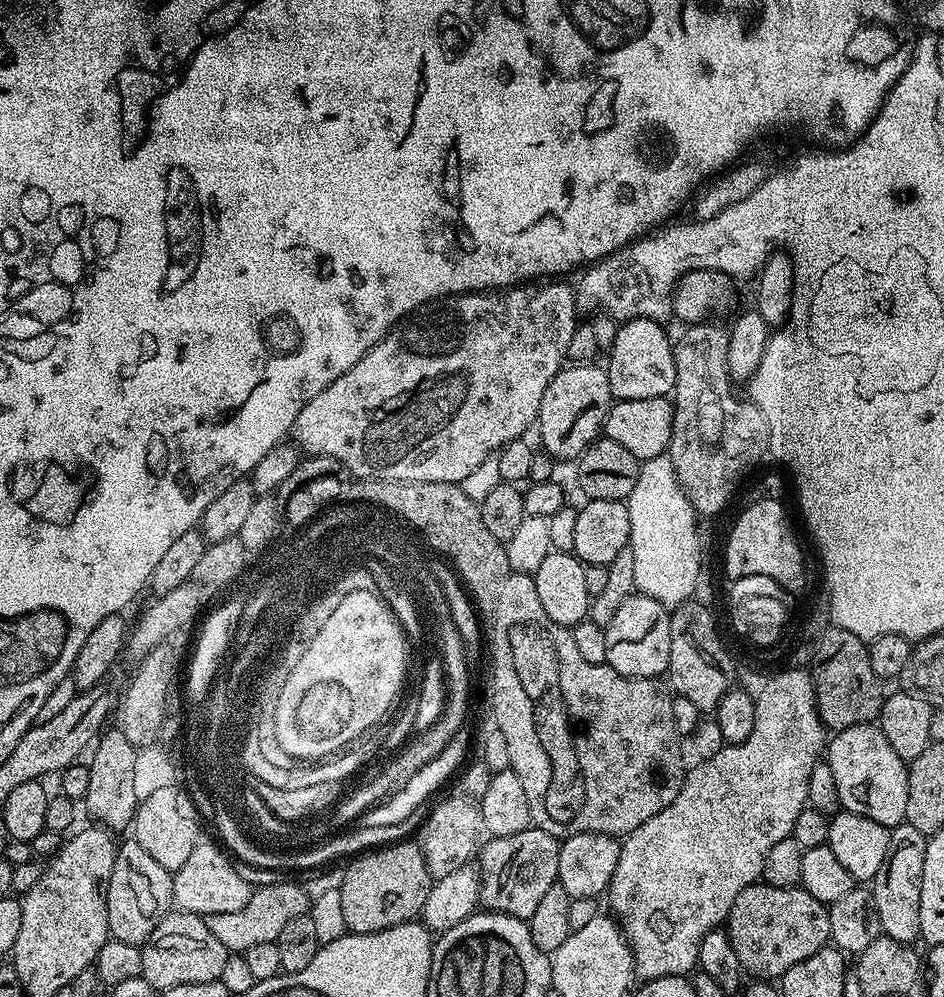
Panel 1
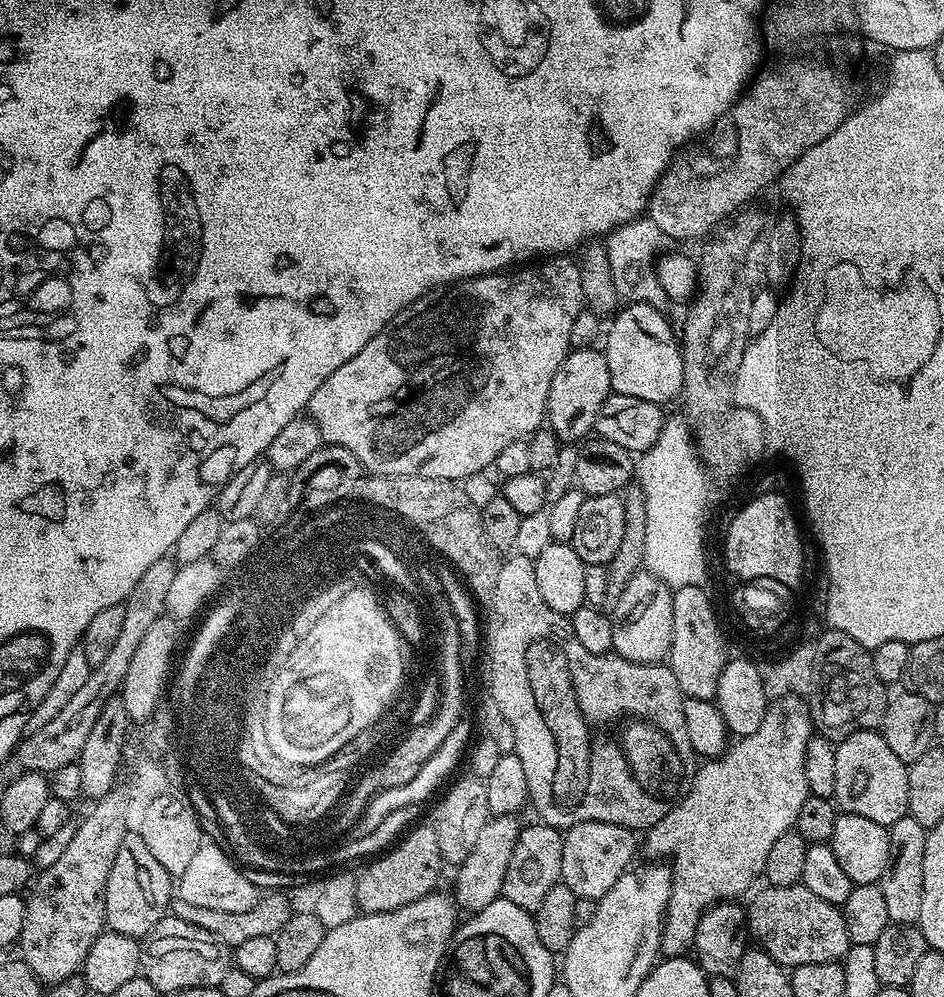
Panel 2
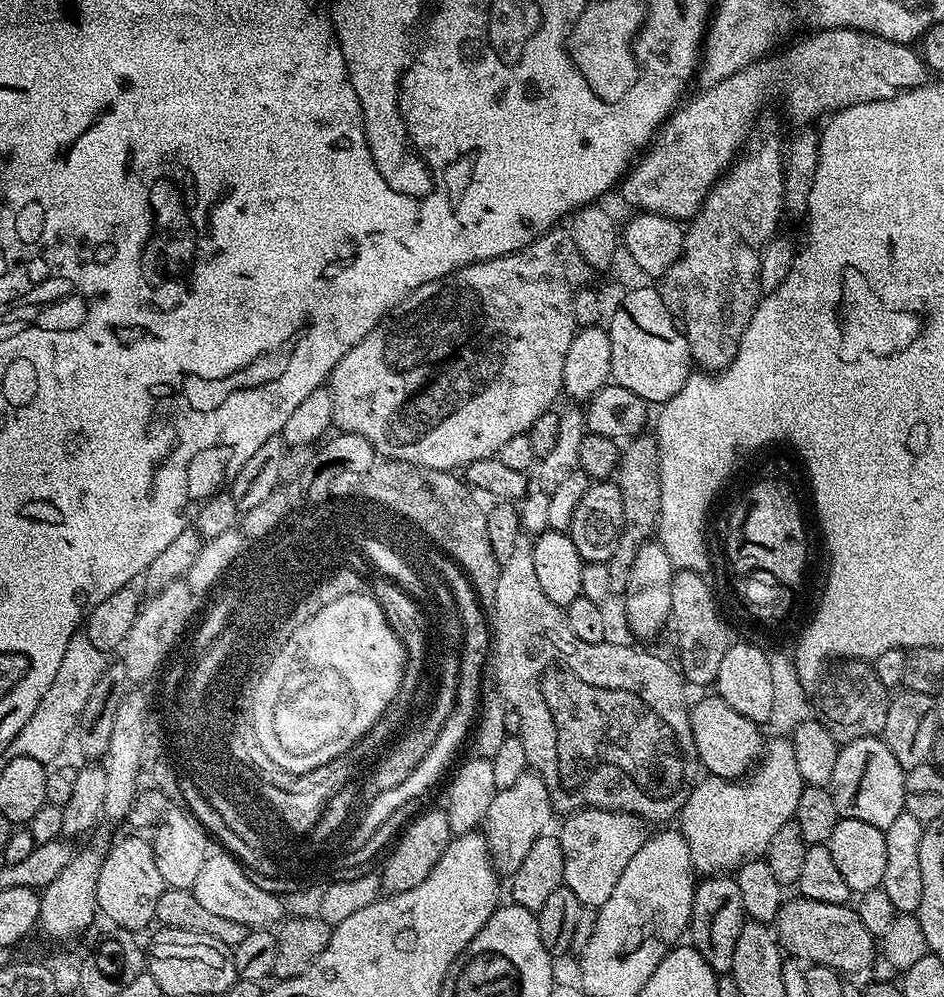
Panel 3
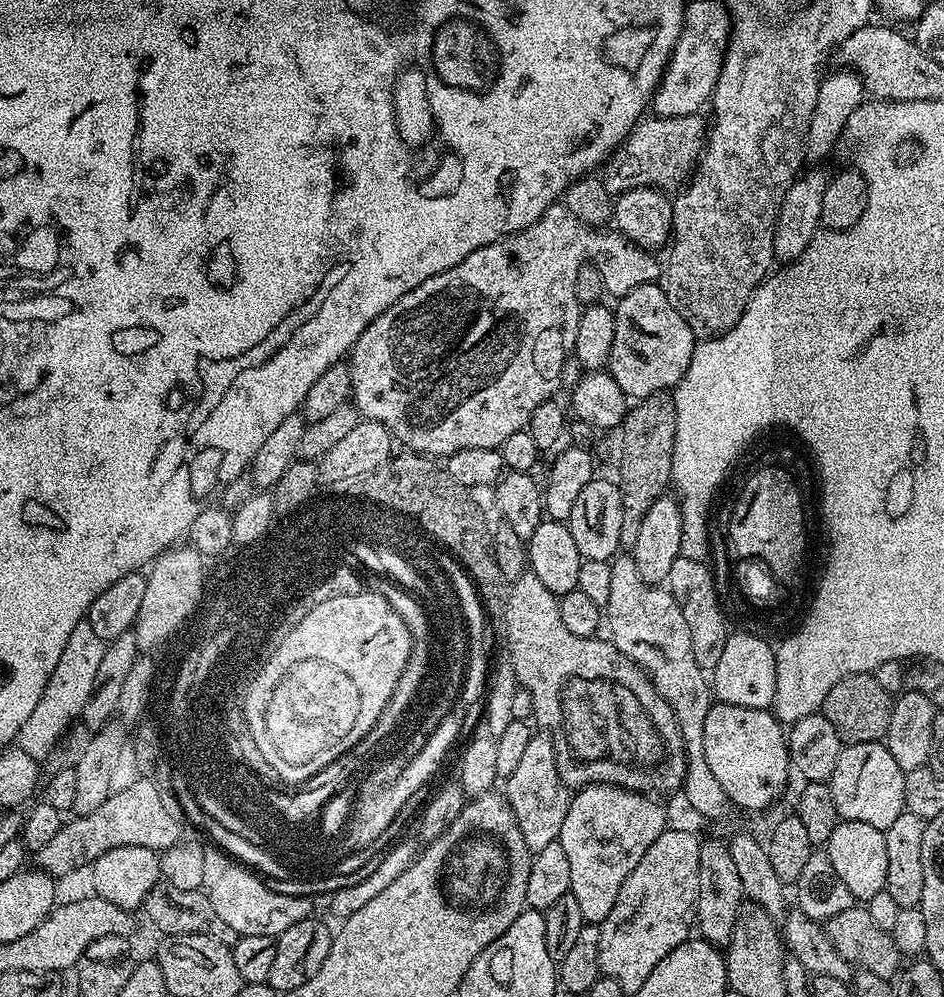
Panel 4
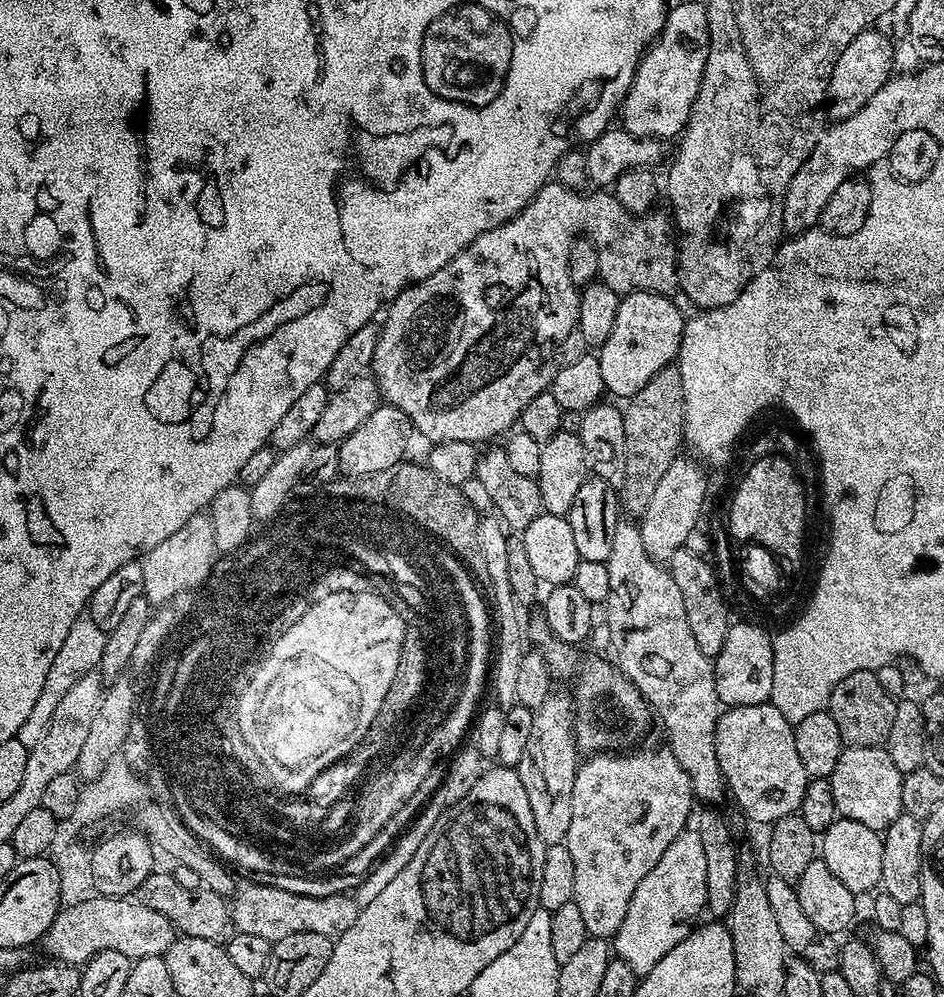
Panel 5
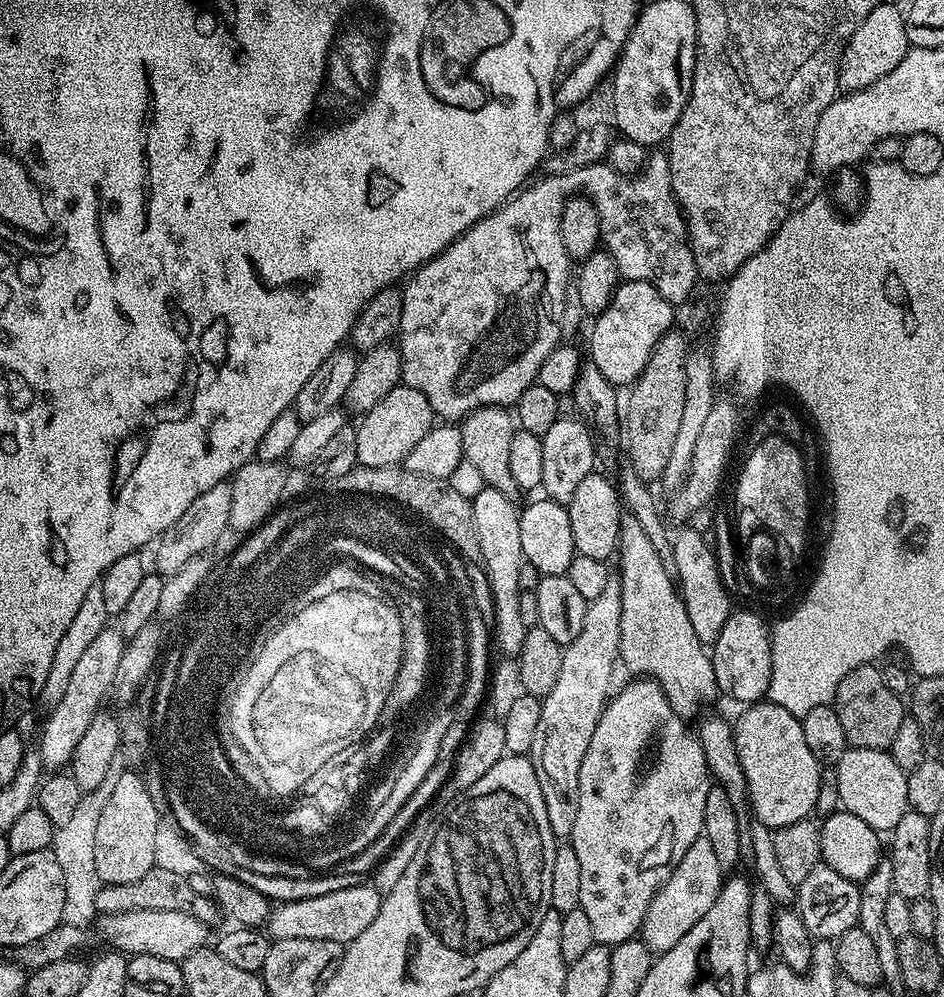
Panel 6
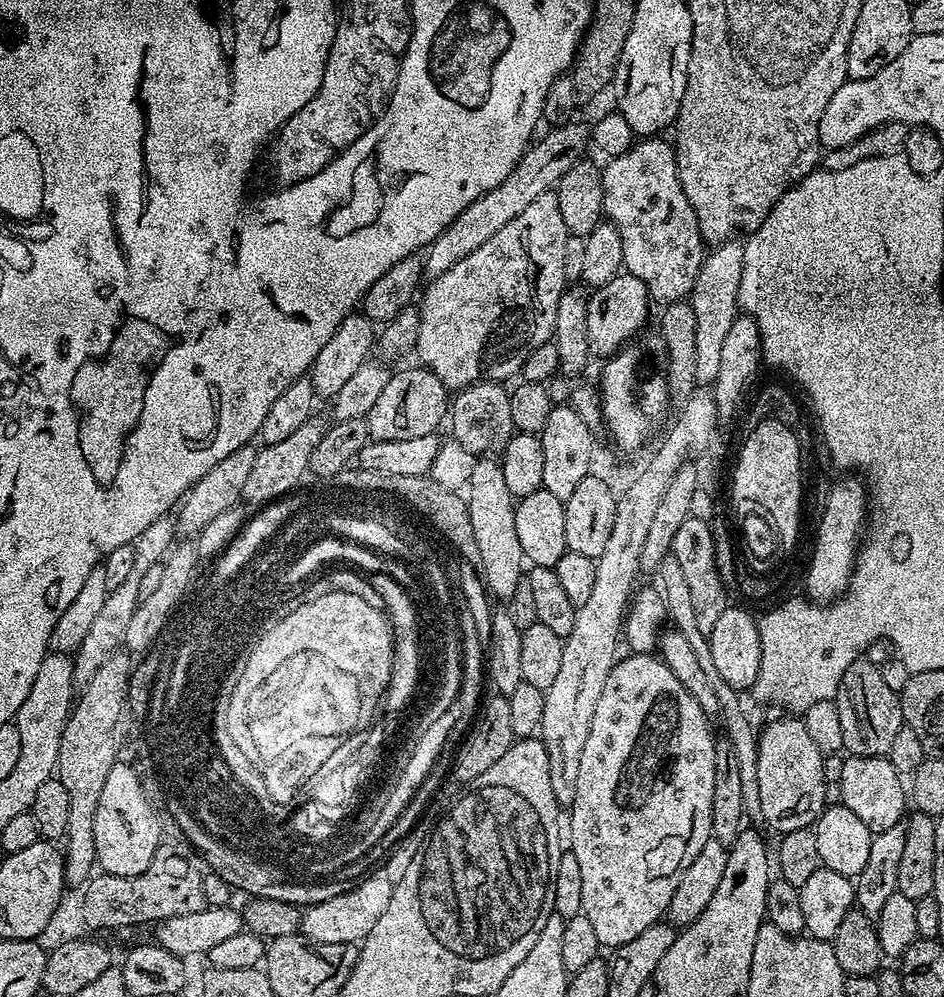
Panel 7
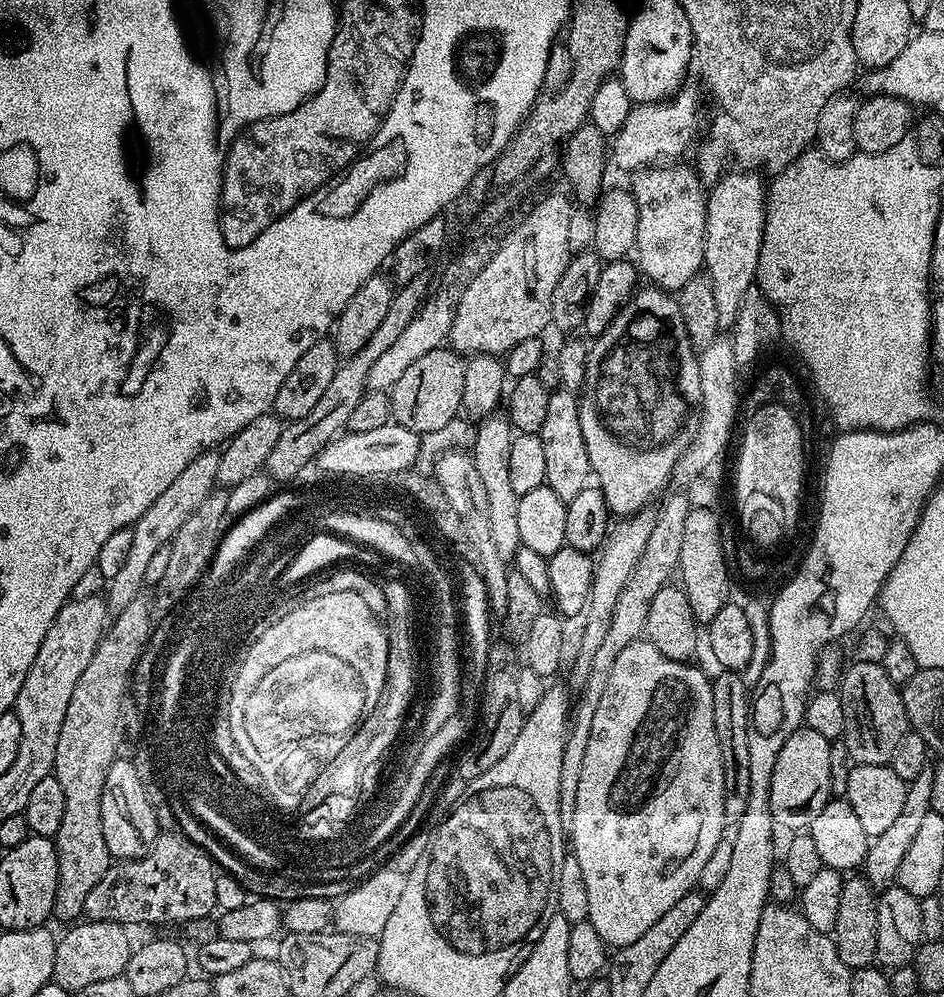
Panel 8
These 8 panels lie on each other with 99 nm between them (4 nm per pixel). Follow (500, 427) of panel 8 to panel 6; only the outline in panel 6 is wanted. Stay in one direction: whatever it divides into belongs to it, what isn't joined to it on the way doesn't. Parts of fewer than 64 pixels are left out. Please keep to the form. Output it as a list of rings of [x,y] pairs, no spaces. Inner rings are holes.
[[[487,486],[471,502],[474,530],[480,551],[479,563],[484,564],[484,572],[488,575],[488,588],[492,591],[490,624],[494,629],[494,644],[496,648],[500,647],[504,654],[519,654],[524,636],[528,633],[528,628],[522,626],[522,617],[518,614],[518,602],[522,591],[521,585],[519,586],[520,571],[525,571],[526,568],[522,554],[520,512],[512,506],[514,502],[511,497]]]

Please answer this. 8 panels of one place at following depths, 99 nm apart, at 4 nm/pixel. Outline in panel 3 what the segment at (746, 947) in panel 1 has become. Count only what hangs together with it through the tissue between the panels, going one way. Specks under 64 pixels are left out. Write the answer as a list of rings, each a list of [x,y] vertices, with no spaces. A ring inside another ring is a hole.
[[[797,895],[796,900],[785,899],[774,921],[774,931],[783,947],[788,948],[793,957],[809,965],[825,964],[841,974],[864,972],[878,956],[877,937],[862,926],[855,907],[848,904],[814,902],[810,898]]]

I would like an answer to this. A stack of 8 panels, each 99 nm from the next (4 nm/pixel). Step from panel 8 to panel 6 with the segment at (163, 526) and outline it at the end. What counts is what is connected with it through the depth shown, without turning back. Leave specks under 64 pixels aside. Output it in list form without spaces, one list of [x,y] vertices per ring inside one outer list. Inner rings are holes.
[[[107,626],[83,651],[82,658],[75,663],[71,671],[70,682],[67,683],[66,694],[62,700],[50,708],[48,721],[40,732],[40,754],[41,765],[64,764],[71,765],[72,755],[82,742],[82,734],[90,730],[90,722],[94,722],[96,713],[101,711],[104,698],[113,691],[112,683],[114,674],[118,674],[118,662],[122,659],[122,650],[126,643],[126,637],[121,634],[119,627]]]

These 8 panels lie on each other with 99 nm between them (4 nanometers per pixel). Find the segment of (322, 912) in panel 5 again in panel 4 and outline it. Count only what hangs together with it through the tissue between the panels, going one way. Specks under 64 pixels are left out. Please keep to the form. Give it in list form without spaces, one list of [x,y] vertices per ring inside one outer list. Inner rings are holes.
[[[237,867],[222,869],[217,874],[216,881],[214,876],[206,888],[214,911],[222,917],[222,922],[226,922],[226,926],[231,926],[236,931],[237,937],[262,934],[275,938],[290,930],[294,922],[302,922],[313,915],[311,904],[313,901],[307,895],[291,896],[275,893],[252,868]]]

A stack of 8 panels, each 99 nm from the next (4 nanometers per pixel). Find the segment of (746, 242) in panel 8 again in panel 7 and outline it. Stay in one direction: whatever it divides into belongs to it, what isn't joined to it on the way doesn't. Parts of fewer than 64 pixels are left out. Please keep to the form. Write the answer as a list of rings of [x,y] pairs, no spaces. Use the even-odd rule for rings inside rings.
[[[733,238],[726,243],[713,247],[704,257],[704,265],[698,270],[698,278],[692,287],[690,303],[694,310],[696,334],[696,378],[701,385],[715,381],[718,374],[718,365],[722,363],[722,346],[730,326],[734,326],[737,312],[740,310],[740,287],[742,286],[742,264],[744,262],[744,244],[739,239]]]

